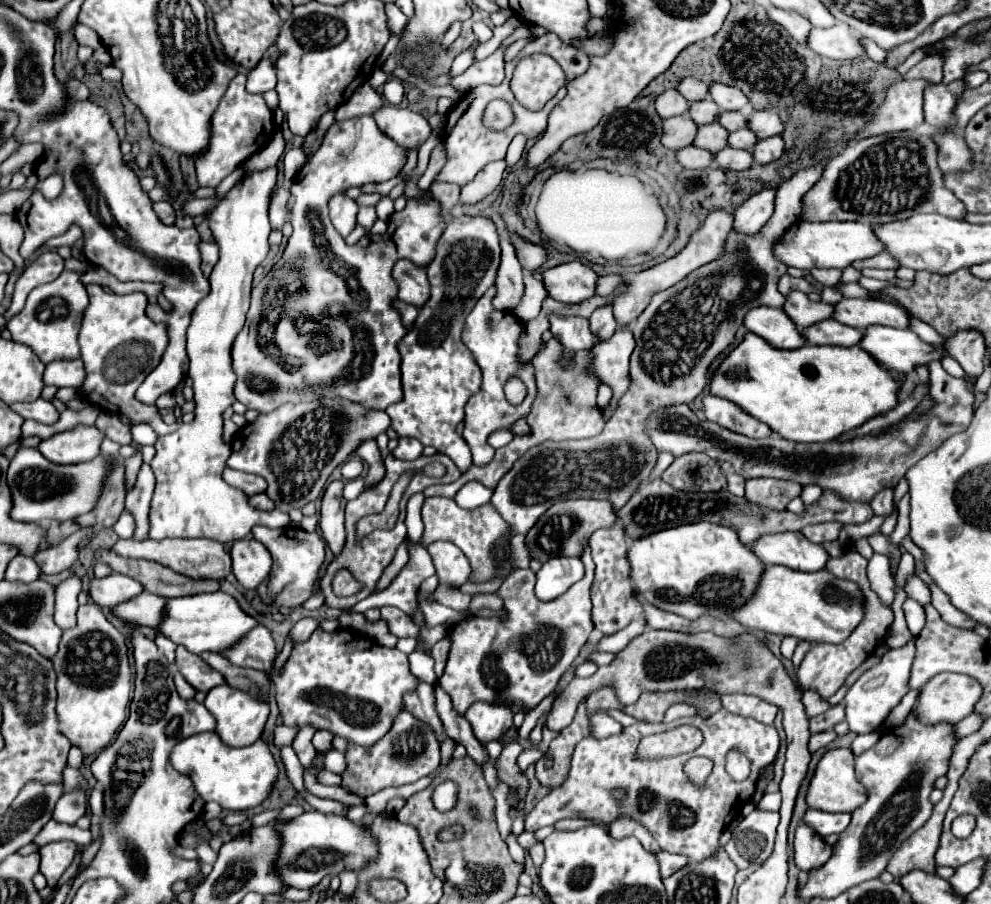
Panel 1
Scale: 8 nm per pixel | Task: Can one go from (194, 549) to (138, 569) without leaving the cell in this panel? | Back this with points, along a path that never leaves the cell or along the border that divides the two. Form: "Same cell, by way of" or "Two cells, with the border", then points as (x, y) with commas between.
Two cells, with the border (110, 549), (118, 556), (123, 556), (124, 558), (146, 559), (159, 562), (168, 568), (172, 568), (178, 574), (183, 574), (193, 579), (222, 581)

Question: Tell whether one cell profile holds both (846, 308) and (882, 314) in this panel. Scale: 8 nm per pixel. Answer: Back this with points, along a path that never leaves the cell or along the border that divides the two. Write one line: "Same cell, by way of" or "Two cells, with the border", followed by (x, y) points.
Same cell, by way of (864, 308)

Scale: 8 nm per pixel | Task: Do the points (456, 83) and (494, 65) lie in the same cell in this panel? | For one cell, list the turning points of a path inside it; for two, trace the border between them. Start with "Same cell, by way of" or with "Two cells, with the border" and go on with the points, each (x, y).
Same cell, by way of (476, 77)

